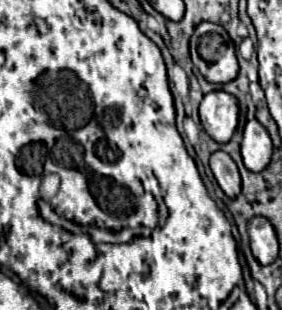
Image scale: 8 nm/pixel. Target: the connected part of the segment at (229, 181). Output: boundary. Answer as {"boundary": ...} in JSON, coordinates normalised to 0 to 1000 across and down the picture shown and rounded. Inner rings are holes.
{"boundary":[[[766,487],[745,506],[745,539],[752,539],[752,558],[759,558],[780,610],[816,642],[844,635],[851,629],[851,558],[844,558],[844,539],[823,519],[823,506],[794,487]]]}

